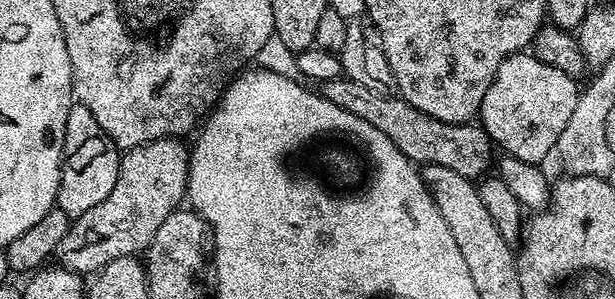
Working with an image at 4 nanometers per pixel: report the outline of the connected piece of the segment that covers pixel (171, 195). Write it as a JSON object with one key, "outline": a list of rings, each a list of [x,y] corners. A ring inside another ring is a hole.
{"outline":[[[172,137],[126,148],[119,156],[113,193],[101,205],[93,205],[89,213],[81,213],[81,217],[73,220],[65,241],[54,253],[58,266],[87,277],[109,265],[109,261],[117,261],[117,257],[146,252],[157,228],[169,213],[180,210],[179,202],[184,202],[187,194],[189,147],[183,142],[182,138]]]}

